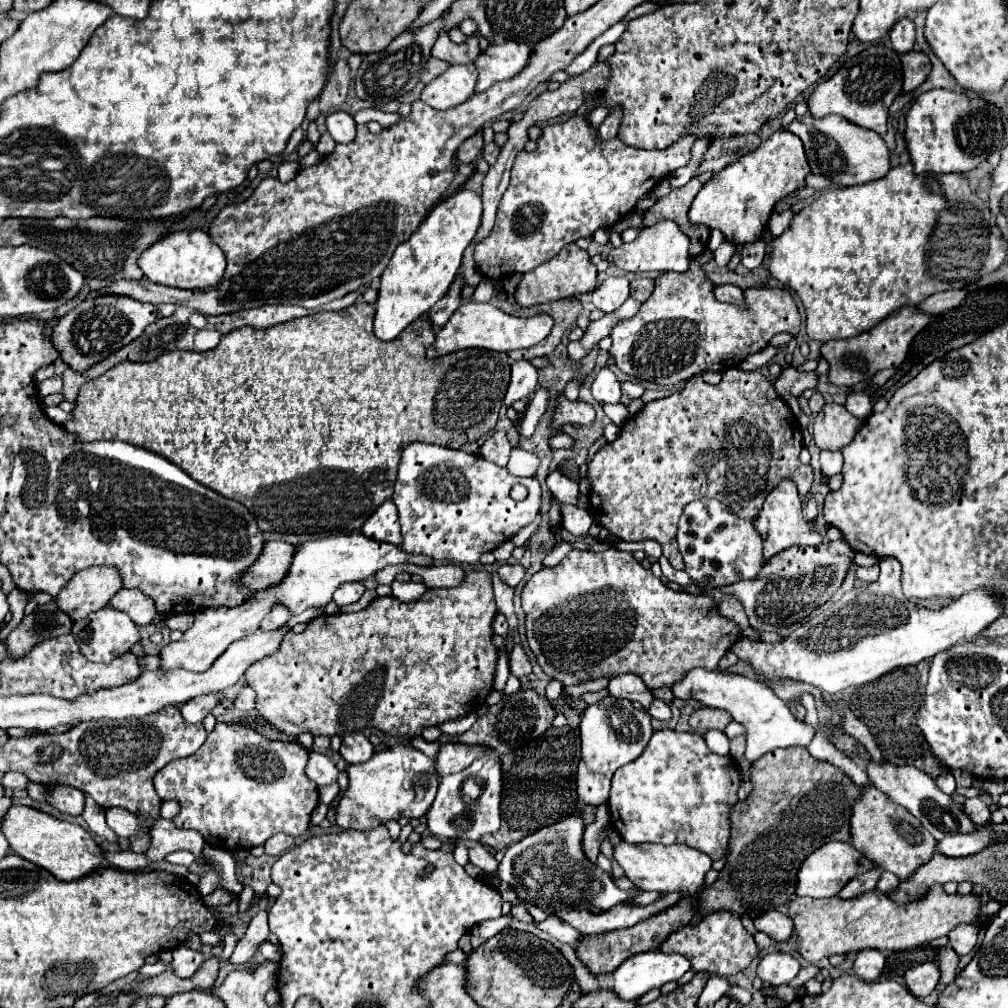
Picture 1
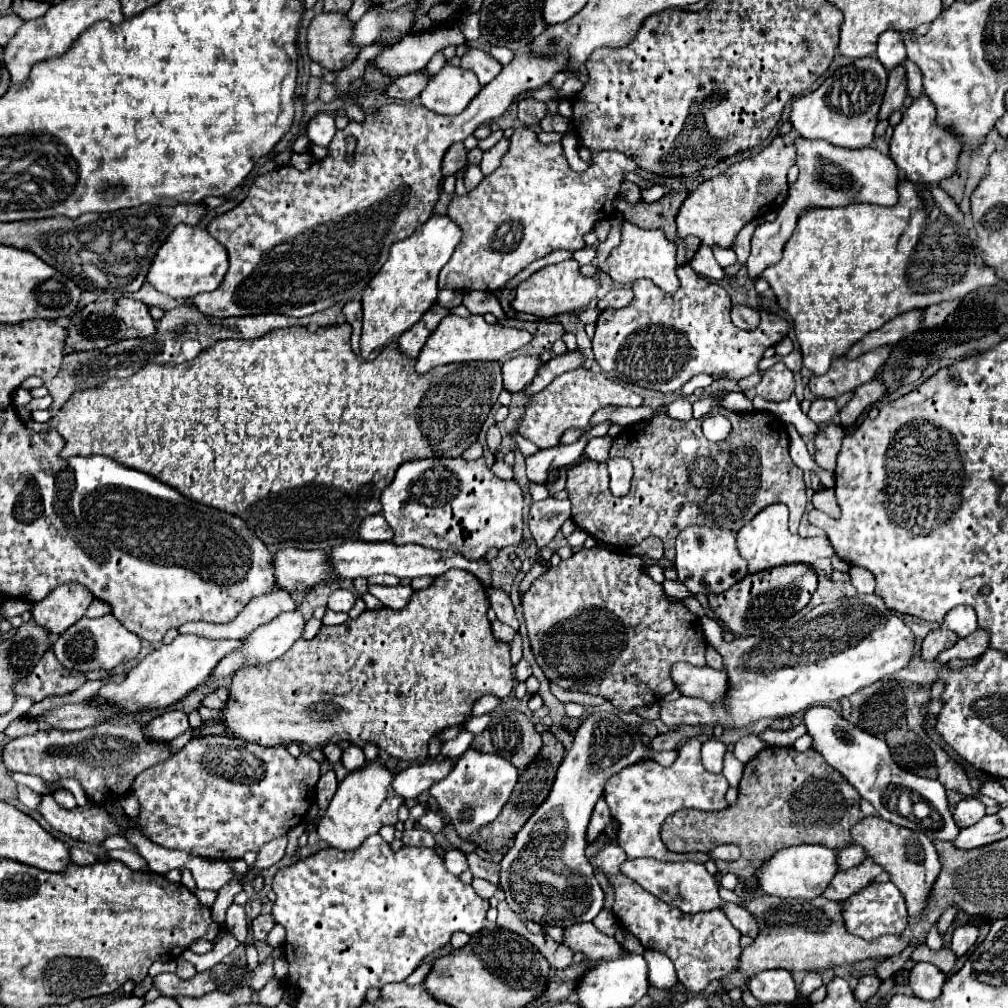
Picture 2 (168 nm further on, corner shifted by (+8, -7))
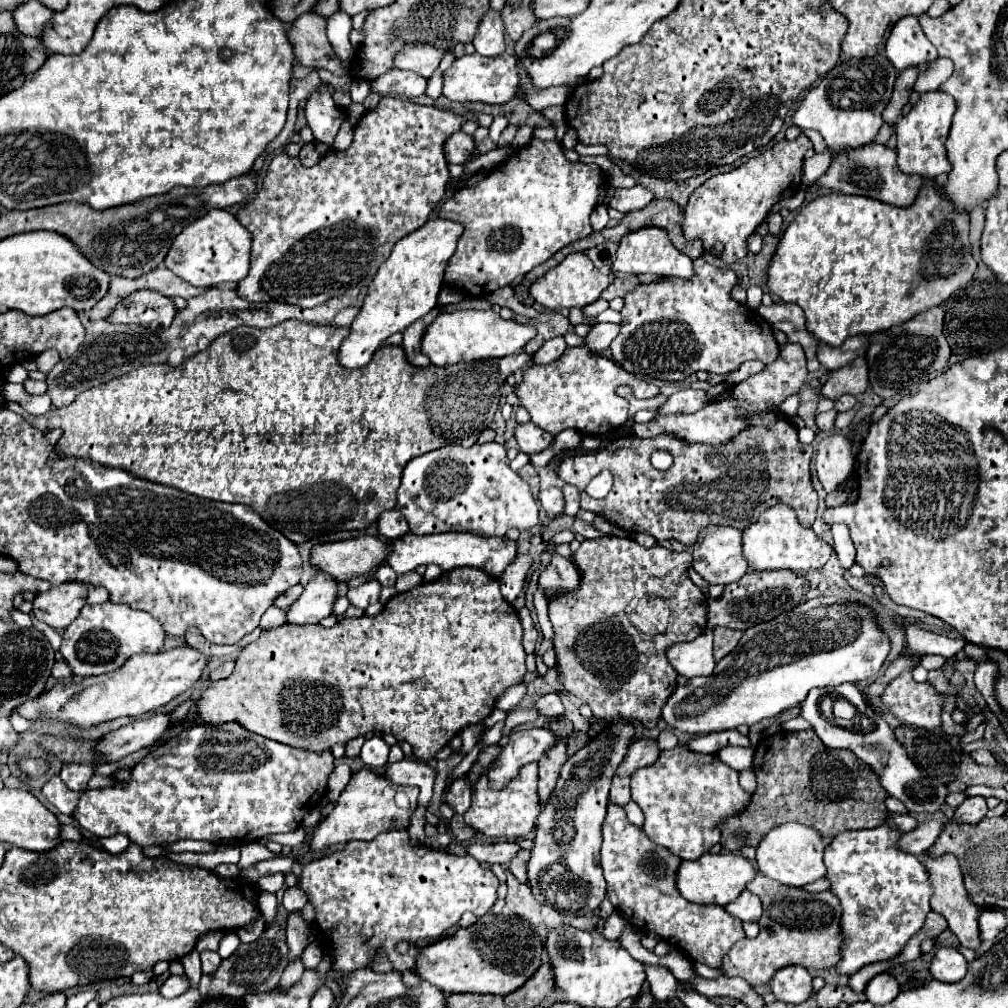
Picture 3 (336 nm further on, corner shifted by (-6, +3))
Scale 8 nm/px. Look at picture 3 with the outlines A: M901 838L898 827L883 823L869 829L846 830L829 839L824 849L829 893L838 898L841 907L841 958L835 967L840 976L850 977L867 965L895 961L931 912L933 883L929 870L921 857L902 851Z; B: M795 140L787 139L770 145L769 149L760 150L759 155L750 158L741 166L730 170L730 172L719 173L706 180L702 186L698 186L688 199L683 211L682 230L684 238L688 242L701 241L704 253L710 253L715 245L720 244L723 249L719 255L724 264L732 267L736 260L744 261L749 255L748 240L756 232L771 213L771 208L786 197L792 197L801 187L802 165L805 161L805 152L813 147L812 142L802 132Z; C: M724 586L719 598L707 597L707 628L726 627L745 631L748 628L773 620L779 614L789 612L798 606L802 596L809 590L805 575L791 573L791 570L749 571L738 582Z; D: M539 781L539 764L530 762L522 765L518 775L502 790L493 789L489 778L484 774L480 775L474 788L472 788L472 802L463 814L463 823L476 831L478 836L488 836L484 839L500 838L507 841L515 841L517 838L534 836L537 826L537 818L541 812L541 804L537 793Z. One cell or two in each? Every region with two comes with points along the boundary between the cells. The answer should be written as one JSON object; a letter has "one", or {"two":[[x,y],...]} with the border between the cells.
{"A":"one","B":"one","C":"one","D":"one"}

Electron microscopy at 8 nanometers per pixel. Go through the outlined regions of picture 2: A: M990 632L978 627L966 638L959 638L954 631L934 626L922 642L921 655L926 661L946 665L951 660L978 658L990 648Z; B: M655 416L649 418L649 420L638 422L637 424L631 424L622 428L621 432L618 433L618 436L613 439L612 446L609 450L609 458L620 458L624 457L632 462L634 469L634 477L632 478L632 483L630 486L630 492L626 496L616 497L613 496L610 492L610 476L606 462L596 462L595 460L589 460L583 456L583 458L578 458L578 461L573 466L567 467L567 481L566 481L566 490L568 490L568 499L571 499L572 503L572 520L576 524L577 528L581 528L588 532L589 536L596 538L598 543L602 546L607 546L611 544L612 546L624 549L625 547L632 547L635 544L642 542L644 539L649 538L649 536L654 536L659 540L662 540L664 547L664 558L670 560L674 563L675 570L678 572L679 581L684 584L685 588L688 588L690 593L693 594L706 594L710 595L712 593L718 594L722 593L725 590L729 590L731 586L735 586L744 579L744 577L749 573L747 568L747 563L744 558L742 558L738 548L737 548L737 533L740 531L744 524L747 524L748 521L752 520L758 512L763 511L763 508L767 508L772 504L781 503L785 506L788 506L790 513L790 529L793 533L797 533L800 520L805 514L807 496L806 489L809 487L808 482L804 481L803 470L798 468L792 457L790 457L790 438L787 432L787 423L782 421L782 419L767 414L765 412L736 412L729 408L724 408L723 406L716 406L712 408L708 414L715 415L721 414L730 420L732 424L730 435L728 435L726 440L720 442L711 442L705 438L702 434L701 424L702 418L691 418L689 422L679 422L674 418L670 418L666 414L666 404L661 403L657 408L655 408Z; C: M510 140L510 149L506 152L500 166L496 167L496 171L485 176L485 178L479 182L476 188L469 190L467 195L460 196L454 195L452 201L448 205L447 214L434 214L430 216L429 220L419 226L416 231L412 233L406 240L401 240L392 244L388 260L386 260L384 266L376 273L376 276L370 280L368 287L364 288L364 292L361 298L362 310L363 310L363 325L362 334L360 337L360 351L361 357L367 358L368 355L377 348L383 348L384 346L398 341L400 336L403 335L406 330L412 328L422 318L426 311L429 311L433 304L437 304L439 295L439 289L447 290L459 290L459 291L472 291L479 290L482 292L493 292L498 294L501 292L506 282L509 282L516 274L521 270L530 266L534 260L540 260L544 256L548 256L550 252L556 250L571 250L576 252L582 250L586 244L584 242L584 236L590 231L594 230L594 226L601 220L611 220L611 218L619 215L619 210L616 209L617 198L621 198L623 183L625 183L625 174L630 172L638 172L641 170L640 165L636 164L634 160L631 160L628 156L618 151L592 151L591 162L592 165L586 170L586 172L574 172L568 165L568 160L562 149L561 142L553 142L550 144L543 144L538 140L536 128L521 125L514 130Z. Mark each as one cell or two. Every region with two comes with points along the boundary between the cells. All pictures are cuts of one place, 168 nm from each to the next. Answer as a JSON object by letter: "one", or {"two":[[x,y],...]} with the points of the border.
{"A":{"two":[[959,638],[950,648],[944,649],[937,656],[937,660]]},"B":{"two":[[736,533],[729,529],[709,526],[707,524],[688,524],[675,538],[673,561]]},"C":{"two":[[446,215],[459,226],[461,237],[439,272],[437,280],[439,288]]}}

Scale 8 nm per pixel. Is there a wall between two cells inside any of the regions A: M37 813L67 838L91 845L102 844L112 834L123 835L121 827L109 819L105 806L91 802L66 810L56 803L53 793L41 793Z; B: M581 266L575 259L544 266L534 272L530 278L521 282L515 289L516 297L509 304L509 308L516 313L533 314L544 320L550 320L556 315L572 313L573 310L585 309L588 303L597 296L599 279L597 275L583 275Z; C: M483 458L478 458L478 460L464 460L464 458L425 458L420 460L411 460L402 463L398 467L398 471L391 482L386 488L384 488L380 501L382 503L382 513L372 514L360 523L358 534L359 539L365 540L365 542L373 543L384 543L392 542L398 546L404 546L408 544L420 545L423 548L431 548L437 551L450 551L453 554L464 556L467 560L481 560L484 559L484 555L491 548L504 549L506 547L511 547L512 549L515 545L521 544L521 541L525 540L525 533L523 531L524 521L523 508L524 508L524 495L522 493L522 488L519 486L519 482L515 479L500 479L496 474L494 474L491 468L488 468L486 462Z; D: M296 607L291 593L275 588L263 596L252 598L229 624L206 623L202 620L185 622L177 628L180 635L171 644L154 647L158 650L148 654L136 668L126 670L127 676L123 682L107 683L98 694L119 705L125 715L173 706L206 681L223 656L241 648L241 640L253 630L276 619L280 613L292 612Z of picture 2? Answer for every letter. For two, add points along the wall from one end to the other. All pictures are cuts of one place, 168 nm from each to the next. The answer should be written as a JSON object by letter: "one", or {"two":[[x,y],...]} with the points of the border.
{"A":"one","B":"one","C":{"two":[[382,513],[383,518],[393,531],[391,541]]},"D":{"two":[[180,635],[191,633],[210,638],[229,637],[240,640]]}}

